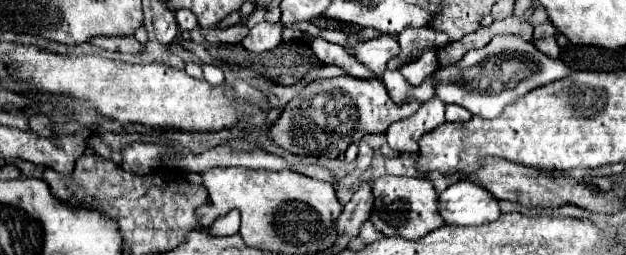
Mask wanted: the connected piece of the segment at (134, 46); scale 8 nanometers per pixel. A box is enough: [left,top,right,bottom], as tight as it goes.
[91,35,143,53]

